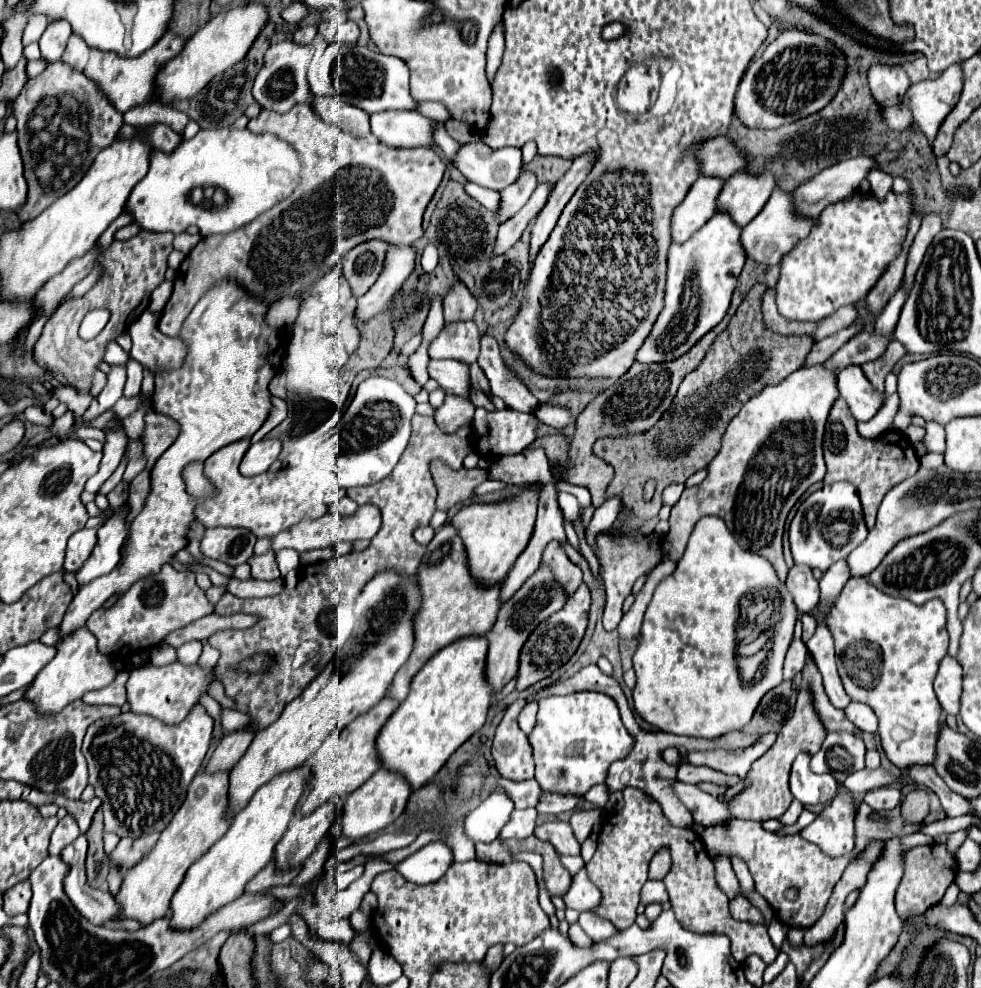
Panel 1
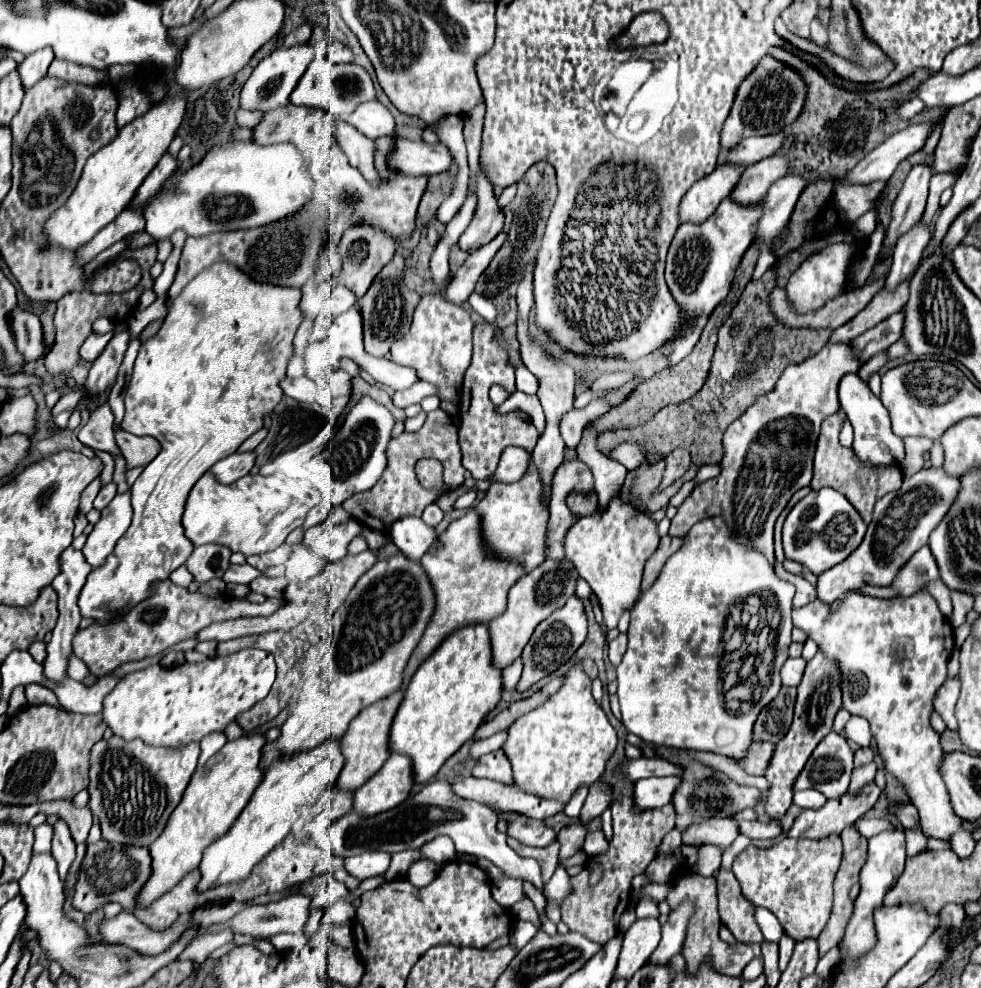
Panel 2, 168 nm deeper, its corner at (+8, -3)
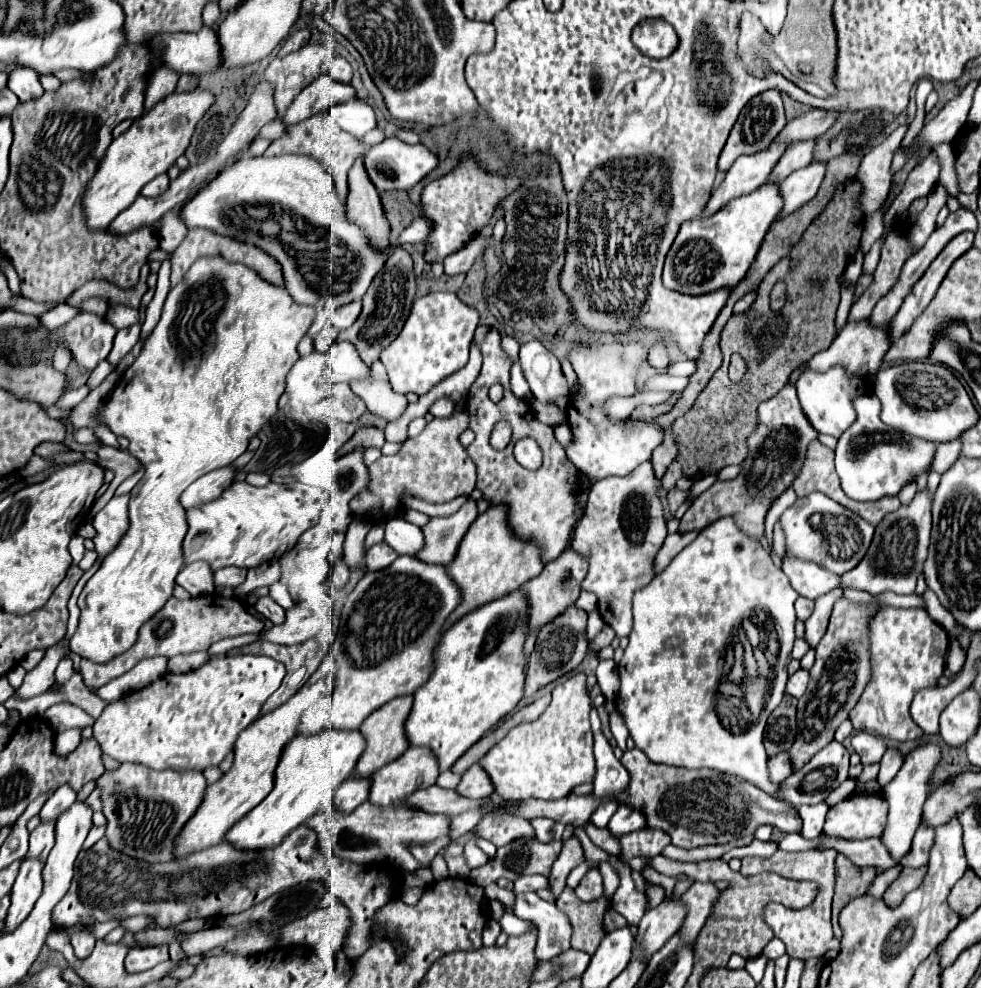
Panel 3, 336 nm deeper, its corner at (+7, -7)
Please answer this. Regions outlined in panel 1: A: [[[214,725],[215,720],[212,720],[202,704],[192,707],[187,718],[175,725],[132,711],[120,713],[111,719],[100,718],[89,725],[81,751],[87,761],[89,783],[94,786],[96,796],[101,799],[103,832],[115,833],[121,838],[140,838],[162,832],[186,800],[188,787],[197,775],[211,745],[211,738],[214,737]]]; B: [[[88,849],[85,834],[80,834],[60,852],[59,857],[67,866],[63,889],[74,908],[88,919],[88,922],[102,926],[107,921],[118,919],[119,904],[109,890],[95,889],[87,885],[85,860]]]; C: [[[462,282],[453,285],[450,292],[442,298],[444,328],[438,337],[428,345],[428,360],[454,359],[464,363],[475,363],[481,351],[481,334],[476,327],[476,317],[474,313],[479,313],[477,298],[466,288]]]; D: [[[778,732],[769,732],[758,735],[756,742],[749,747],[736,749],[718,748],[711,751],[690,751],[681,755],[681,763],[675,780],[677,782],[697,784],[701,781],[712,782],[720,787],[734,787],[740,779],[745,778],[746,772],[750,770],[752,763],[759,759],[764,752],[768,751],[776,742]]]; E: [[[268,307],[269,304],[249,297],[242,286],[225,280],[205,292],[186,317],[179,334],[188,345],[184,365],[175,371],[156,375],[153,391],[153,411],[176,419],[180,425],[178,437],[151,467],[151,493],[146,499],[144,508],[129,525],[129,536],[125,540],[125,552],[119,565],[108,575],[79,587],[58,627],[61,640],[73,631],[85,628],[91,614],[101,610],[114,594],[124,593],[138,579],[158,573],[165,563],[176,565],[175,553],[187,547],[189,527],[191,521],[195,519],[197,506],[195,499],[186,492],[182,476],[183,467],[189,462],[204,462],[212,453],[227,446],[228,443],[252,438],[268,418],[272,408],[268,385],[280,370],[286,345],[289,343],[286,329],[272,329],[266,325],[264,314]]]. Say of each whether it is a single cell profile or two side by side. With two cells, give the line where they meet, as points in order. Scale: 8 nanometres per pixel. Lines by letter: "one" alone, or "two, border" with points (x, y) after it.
A: one
B: one
C: two, border (475, 319), (465, 319), (445, 324)
D: two, border (681, 762), (703, 763), (713, 768), (718, 768), (723, 772), (734, 773), (740, 778)
E: one

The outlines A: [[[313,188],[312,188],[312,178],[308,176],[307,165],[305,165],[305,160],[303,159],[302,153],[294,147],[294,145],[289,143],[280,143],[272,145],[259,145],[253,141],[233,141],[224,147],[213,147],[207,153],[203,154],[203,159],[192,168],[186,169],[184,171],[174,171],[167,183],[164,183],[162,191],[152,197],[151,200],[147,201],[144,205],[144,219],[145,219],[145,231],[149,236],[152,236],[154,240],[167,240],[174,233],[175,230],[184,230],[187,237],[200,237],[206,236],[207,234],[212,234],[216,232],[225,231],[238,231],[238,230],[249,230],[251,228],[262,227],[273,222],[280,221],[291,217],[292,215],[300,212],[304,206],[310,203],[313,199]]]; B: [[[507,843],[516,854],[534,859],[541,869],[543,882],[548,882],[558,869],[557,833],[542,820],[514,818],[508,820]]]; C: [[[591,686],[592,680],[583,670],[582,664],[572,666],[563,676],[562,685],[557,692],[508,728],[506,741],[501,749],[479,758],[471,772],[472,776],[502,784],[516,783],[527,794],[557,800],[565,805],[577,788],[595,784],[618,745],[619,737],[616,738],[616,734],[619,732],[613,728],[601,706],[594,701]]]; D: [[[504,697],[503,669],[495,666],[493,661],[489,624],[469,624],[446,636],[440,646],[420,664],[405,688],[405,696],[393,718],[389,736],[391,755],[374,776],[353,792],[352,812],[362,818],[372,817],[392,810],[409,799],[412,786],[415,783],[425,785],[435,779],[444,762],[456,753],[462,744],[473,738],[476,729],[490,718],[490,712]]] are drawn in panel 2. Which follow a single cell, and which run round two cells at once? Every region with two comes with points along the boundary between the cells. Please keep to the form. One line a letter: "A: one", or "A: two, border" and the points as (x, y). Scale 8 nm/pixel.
A: one
B: two, border (508, 837), (510, 836), (530, 846), (545, 846), (553, 842)
C: two, border (502, 749), (509, 761), (514, 782)
D: two, border (391, 753), (405, 754), (410, 759), (415, 782)

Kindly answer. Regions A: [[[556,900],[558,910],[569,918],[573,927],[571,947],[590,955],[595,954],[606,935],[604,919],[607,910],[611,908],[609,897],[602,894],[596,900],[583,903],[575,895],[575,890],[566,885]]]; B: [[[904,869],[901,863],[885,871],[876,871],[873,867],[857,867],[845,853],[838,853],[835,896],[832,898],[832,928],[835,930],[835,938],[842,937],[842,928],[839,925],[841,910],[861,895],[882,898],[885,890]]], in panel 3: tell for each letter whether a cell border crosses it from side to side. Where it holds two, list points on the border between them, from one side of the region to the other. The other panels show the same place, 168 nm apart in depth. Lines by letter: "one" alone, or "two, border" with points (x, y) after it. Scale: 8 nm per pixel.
A: one
B: two, border (877, 871), (873, 880), (867, 886), (866, 894)

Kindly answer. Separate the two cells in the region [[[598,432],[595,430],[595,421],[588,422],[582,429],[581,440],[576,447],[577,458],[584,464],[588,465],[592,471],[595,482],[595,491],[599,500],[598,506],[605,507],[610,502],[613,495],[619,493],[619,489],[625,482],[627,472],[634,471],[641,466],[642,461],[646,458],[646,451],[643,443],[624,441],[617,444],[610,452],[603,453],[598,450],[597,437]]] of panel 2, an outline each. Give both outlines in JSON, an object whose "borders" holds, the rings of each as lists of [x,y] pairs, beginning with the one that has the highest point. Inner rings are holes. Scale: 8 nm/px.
{"borders":[[[[595,421],[588,422],[582,429],[581,440],[576,447],[577,458],[588,465],[595,482],[595,491],[599,500],[598,506],[605,507],[613,495],[625,482],[627,472],[625,466],[616,460],[610,460],[597,447],[598,432],[595,430]]],[[[624,441],[617,444],[610,452],[605,453],[605,456],[610,460],[620,462],[626,470],[634,471],[646,458],[646,451],[643,443]]]]}

